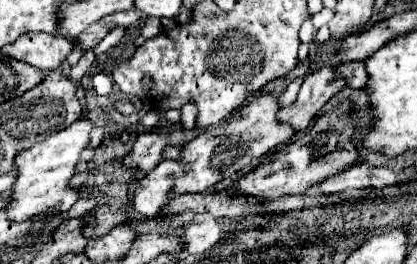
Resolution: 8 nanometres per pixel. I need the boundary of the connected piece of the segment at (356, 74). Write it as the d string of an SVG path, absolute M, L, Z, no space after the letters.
M363 61L339 65L337 77L345 77L345 87L351 87L351 89L361 89L369 81L369 75L365 73L365 63Z

